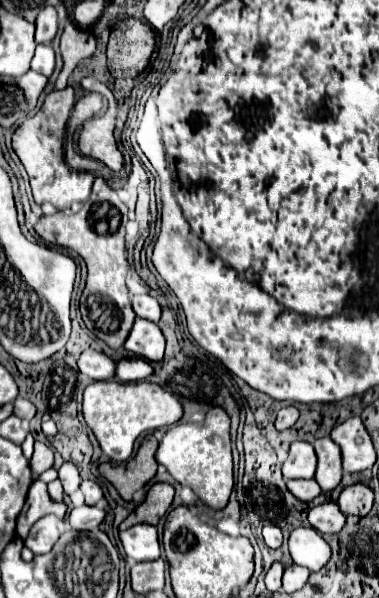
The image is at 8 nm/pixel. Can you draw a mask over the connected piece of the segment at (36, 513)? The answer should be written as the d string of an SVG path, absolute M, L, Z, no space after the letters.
M36 480L36 482L32 484L30 492L28 492L24 510L22 510L20 516L18 516L16 536L18 536L20 540L26 540L28 530L30 530L30 526L32 526L36 520L40 520L40 518L44 518L44 516L48 516L48 514L56 514L58 518L62 518L64 512L66 512L66 504L52 500L50 494L48 494L46 484L40 482L40 480Z

